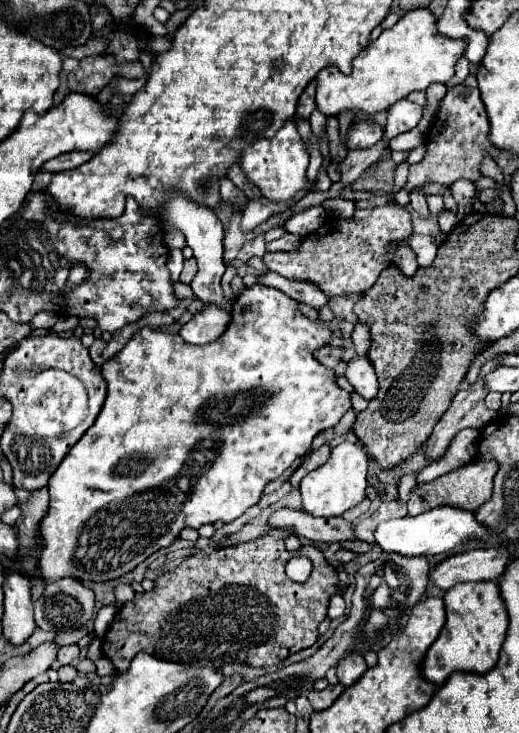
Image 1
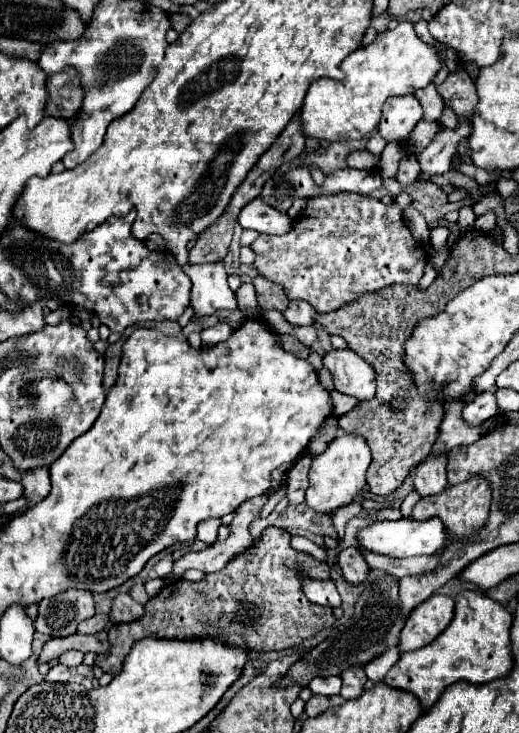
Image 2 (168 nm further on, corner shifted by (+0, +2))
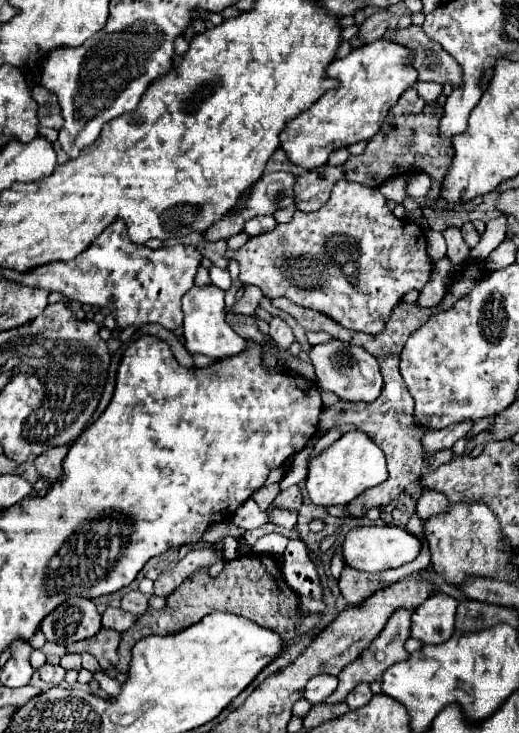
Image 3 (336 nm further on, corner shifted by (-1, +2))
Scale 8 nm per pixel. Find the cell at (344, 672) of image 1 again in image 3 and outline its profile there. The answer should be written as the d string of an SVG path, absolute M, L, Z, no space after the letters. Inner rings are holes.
M360 683L350 695L348 695L348 699L346 699L346 703L348 703L348 707L350 707L350 711L356 711L356 709L360 709L360 707L364 707L368 701L372 699L372 691L370 691L370 685L368 683Z

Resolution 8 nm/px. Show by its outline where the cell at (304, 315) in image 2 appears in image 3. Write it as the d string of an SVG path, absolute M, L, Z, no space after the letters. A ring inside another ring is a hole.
M274 317L272 321L270 321L270 337L272 337L272 341L276 343L276 347L278 349L288 349L292 343L294 343L294 335L292 335L292 329L282 321L282 319L278 319L278 317Z

